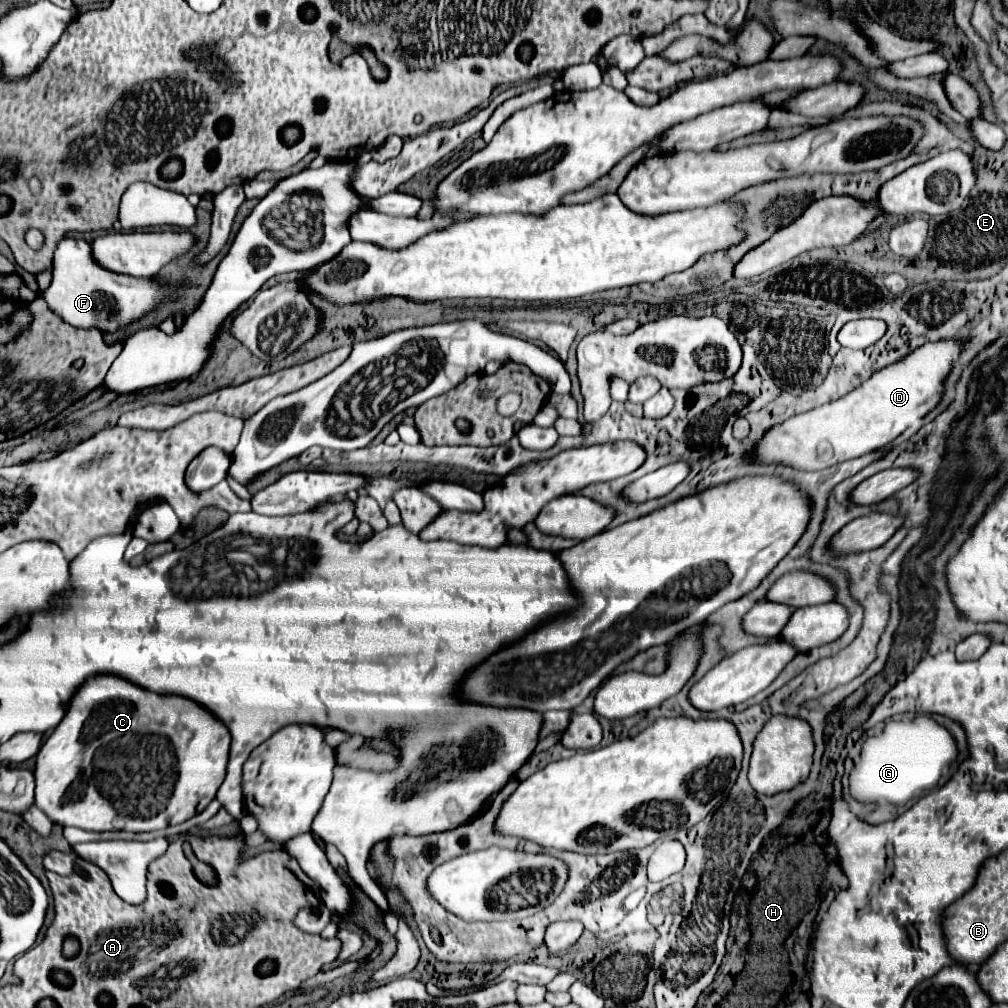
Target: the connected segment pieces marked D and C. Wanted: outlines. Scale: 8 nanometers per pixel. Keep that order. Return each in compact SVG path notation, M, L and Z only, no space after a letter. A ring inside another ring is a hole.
M959 341L925 343L905 359L877 371L849 395L793 415L791 419L767 429L751 451L745 453L747 463L821 471L887 445L915 419L923 417L939 403L943 379L948 376L949 367L957 355Z
M95 675L89 677L89 681L83 683L83 687L75 693L65 719L57 725L57 729L53 731L53 735L43 743L43 747L39 749L37 757L35 757L35 805L53 821L59 825L71 825L71 827L79 827L85 831L155 831L155 829L165 829L167 825L177 825L183 823L187 819L191 819L195 813L201 813L215 797L223 777L225 777L225 767L227 767L227 755L229 755L229 743L231 743L231 735L227 731L227 727L215 719L209 711L205 711L201 705L185 699L185 697L177 697L177 695L155 695L149 693L145 689L139 689L137 685L115 677L115 675ZM83 769L83 779L85 779L85 787L83 787L83 799L81 799L81 779L79 779L79 789L73 787L73 781L81 775Z

